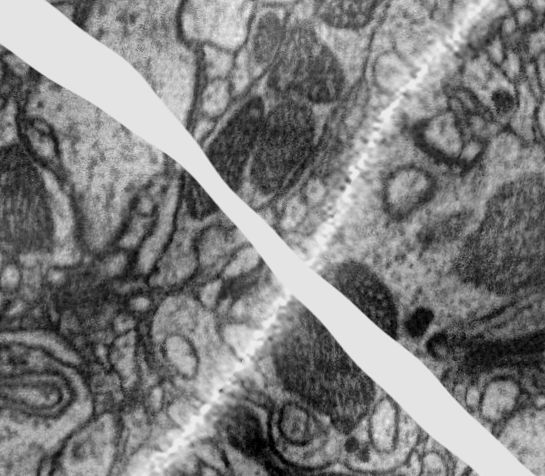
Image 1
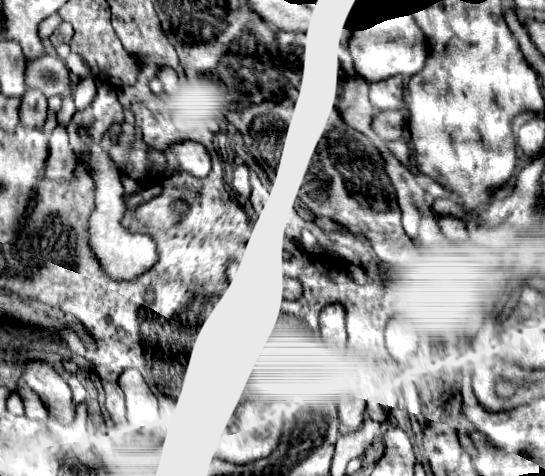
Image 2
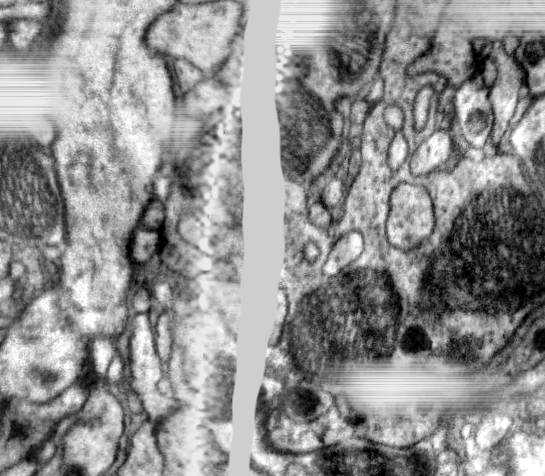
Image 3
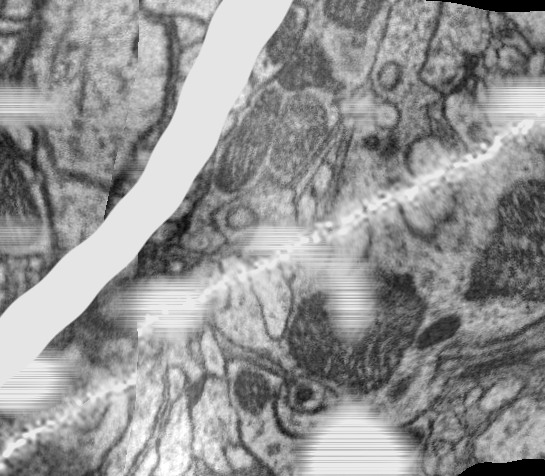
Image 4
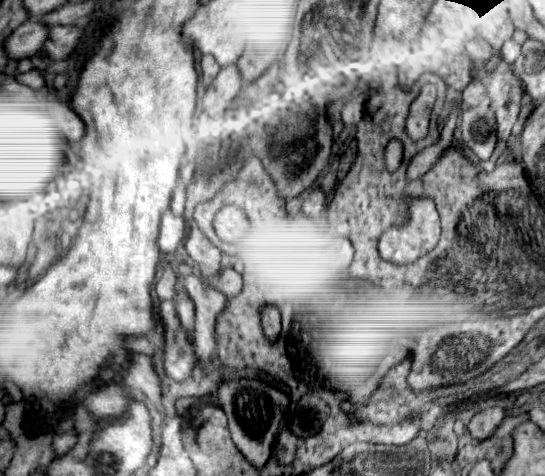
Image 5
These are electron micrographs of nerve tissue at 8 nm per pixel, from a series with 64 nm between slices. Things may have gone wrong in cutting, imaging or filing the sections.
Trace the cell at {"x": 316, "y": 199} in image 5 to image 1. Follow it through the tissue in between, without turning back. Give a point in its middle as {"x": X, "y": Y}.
{"x": 316, "y": 190}

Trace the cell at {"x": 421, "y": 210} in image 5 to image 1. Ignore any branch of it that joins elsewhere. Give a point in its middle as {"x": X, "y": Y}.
{"x": 409, "y": 187}

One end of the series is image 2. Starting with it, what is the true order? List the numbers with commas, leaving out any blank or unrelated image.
2, 1, 4, 3, 5

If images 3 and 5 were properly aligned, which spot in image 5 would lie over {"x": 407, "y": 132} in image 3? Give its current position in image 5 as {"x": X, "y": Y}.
{"x": 405, "y": 134}

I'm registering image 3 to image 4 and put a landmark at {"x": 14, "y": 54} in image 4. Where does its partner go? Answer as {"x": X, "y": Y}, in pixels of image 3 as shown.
{"x": 25, "y": 40}

